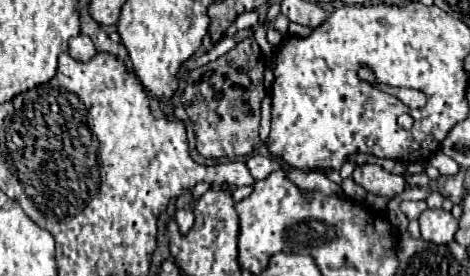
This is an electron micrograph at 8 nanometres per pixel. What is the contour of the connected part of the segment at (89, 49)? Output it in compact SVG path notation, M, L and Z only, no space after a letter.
M79 34L77 38L71 38L69 42L69 54L79 60L79 62L89 62L95 54L97 54L97 48L93 44L93 40L85 34Z

